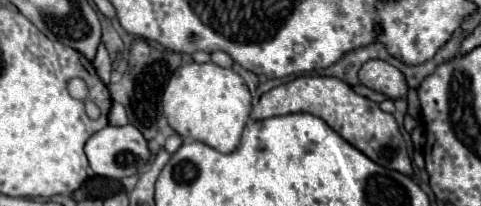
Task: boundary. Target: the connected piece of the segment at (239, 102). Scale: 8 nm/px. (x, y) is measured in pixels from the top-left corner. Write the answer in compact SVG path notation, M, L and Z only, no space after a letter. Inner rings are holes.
M188 63L176 69L162 97L164 115L170 127L180 135L214 147L220 153L232 153L242 137L242 129L252 109L252 97L244 79L232 69L216 63Z

